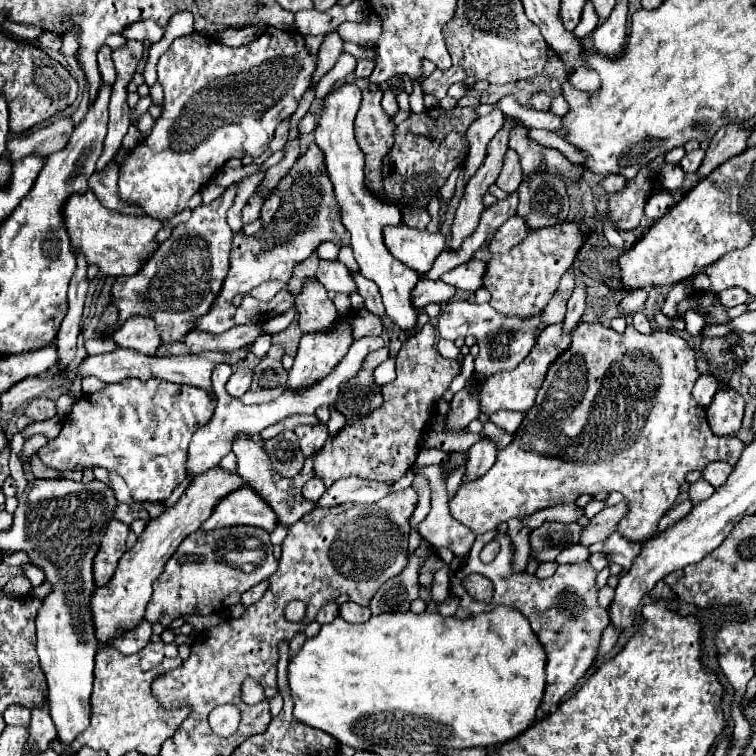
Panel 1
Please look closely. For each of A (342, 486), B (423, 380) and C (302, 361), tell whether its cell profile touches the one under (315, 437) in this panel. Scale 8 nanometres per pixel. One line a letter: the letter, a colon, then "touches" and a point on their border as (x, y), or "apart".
A: apart
B: touches (321, 447)
C: apart

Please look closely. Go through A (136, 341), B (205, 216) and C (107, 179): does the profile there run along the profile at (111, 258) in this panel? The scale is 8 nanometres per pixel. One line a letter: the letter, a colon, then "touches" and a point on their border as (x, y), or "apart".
A: apart
B: touches (141, 265)
C: touches (111, 209)

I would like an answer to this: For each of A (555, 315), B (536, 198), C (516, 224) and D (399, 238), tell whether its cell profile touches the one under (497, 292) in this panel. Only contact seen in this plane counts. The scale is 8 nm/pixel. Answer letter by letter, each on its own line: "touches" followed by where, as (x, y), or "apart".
A: touches (555, 291)
B: touches (549, 226)
C: touches (514, 246)
D: apart

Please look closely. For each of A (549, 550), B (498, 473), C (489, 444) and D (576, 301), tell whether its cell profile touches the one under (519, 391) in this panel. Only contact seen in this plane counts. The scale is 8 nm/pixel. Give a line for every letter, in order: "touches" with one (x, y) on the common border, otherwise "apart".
A: apart
B: touches (547, 369)
C: apart
D: touches (564, 331)

